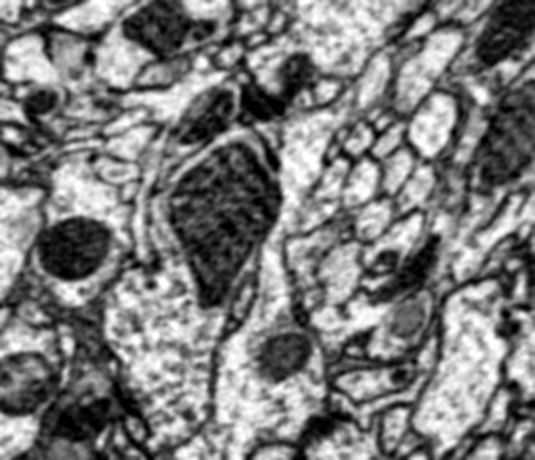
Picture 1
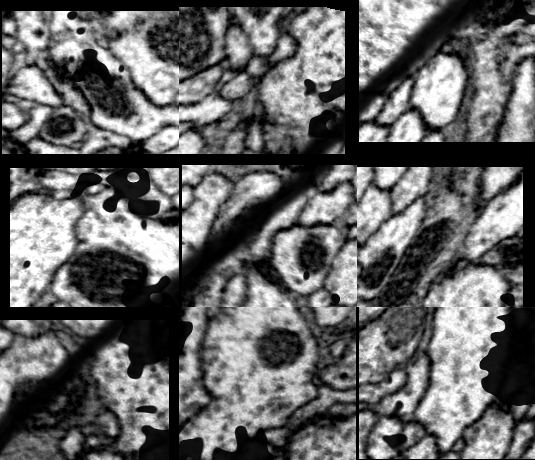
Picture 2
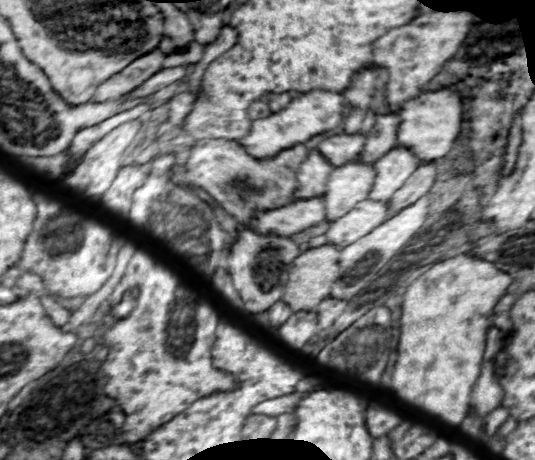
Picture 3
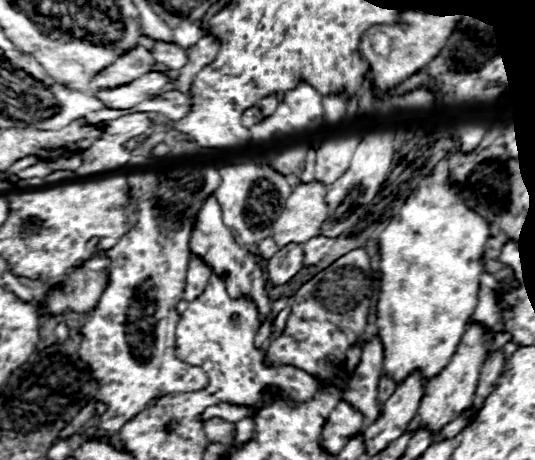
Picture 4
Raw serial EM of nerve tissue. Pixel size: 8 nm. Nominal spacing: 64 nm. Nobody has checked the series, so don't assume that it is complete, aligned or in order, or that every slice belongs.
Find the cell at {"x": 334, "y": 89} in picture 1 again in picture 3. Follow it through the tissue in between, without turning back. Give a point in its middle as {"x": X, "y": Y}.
{"x": 278, "y": 102}

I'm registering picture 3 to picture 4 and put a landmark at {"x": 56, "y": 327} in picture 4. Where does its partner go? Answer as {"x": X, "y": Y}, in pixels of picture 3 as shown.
{"x": 85, "y": 344}

